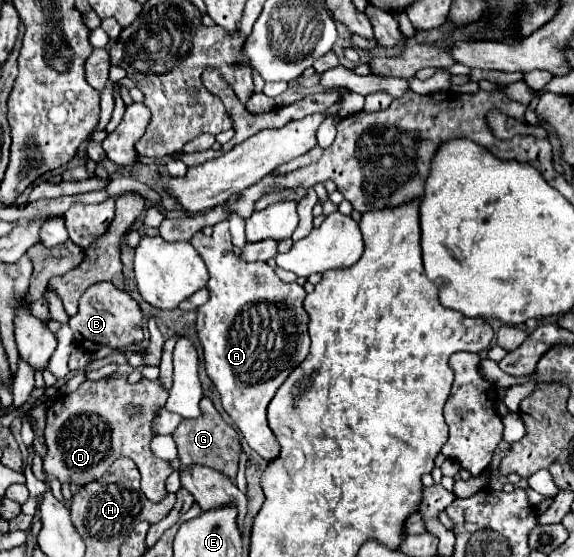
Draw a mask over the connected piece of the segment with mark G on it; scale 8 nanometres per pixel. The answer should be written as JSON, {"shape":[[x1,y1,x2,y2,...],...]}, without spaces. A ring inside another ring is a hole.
{"shape":[[204,397,200,401,200,409,202,415,198,419,186,419,178,425,178,429,174,431,174,439,178,445,178,457,180,457,180,469,186,469,194,463,206,465,206,467,214,467,216,471,224,473,226,477,234,479,236,471,238,471,238,455,240,455,240,439,234,427,230,427,222,415,216,411,214,403]]}

